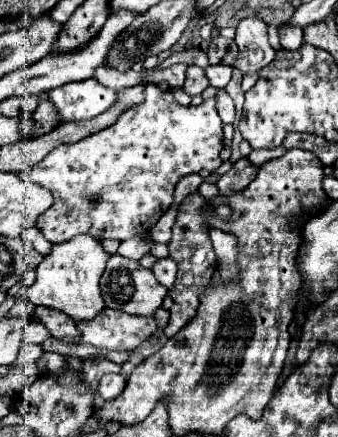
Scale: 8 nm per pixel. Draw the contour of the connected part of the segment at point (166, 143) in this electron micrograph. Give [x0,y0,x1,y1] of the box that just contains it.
[26,83,222,243]

